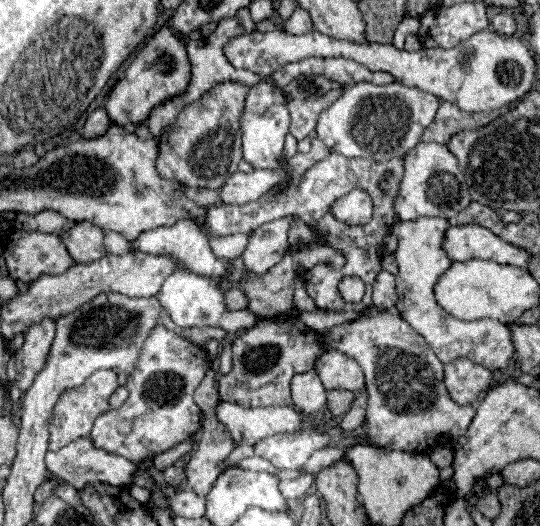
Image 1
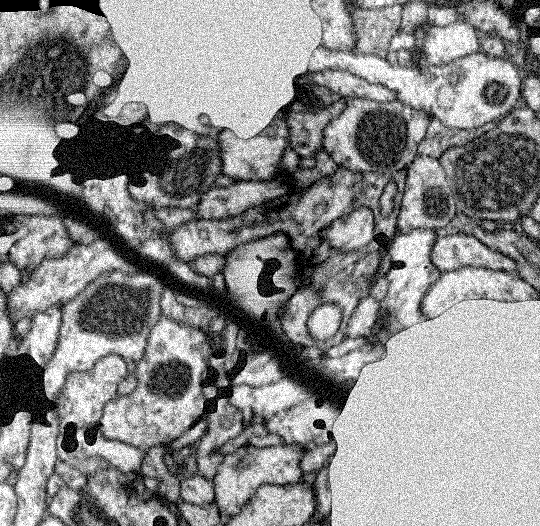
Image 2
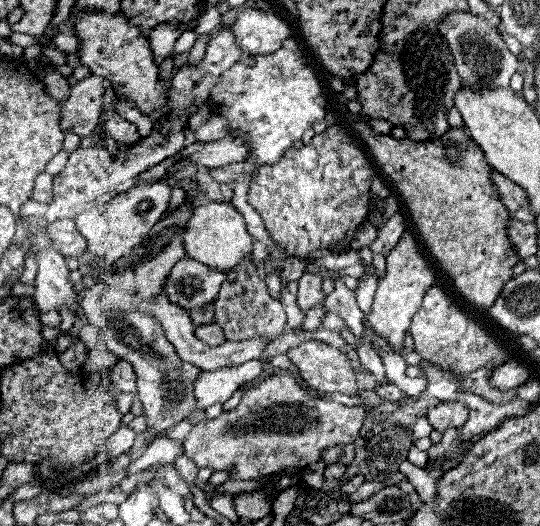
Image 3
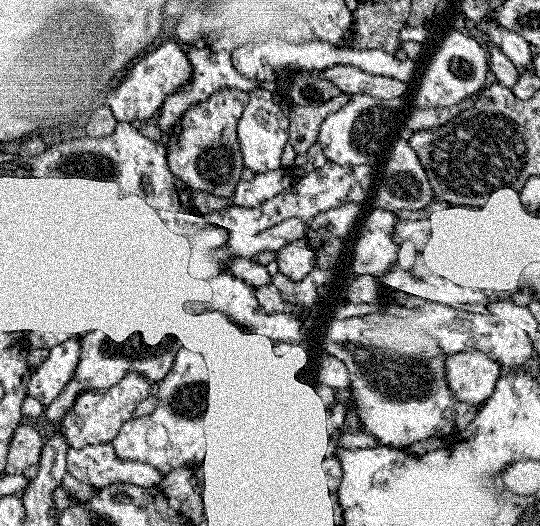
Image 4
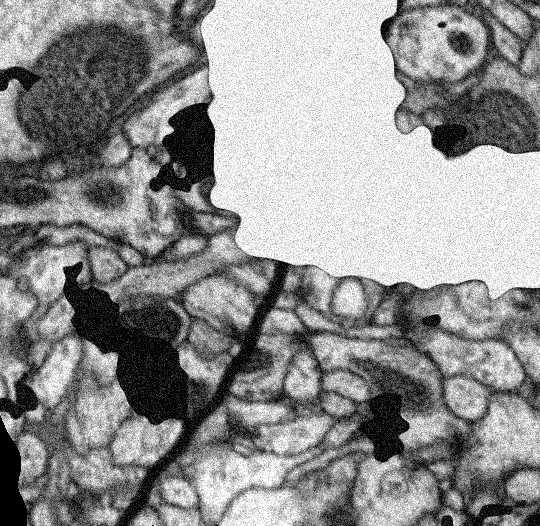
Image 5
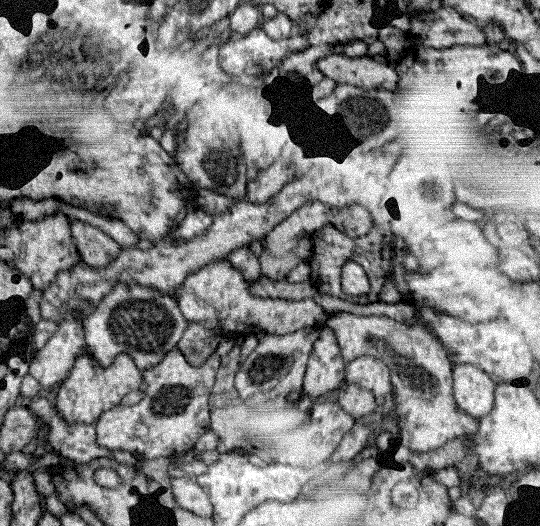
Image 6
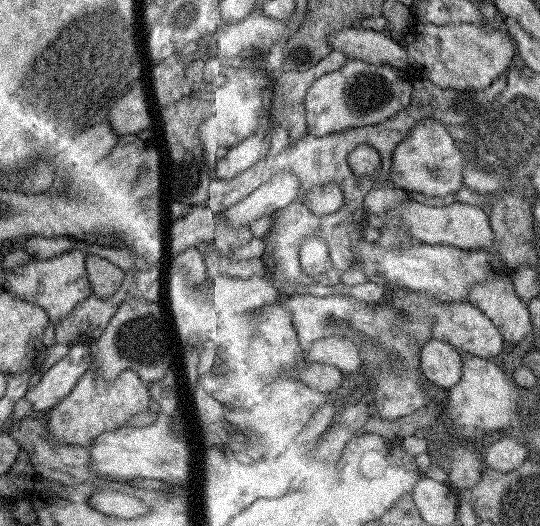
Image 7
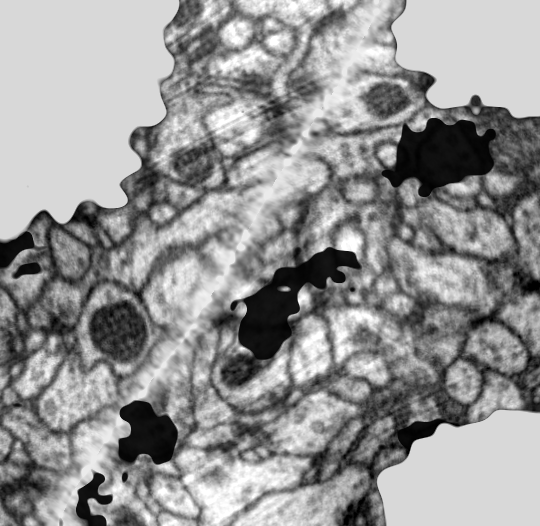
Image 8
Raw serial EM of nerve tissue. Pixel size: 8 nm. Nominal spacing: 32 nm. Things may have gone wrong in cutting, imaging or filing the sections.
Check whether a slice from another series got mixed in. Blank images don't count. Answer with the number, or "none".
3

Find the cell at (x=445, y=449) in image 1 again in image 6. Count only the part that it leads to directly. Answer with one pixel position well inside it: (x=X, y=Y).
(x=451, y=477)

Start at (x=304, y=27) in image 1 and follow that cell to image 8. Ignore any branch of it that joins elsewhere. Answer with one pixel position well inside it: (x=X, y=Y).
(x=280, y=43)

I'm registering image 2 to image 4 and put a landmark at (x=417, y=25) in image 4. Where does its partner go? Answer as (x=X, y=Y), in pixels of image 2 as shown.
(x=407, y=31)

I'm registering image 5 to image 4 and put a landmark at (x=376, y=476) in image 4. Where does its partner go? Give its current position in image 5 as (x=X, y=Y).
(x=388, y=479)

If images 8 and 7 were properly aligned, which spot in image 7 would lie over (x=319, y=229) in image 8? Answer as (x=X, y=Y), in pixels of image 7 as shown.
(x=284, y=238)

